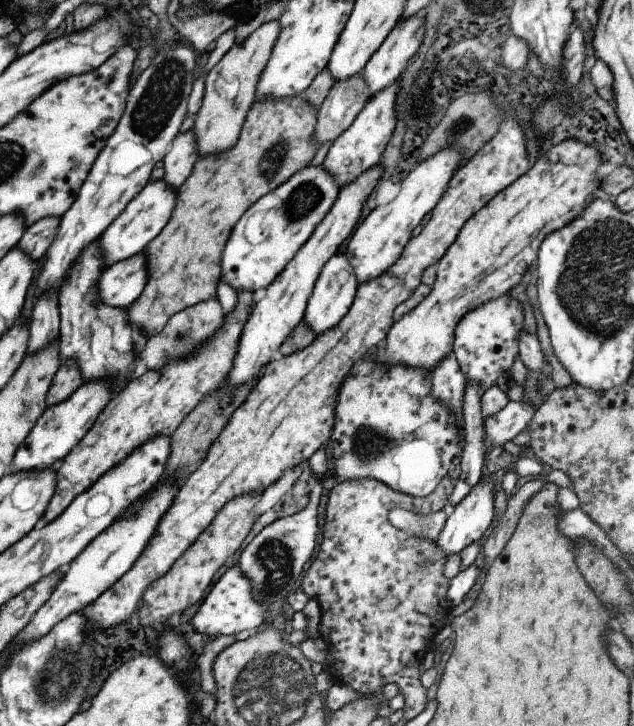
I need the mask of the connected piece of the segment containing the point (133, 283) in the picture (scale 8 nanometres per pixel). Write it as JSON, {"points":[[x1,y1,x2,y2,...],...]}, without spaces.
{"points":[[143,252,105,266,96,281,98,301,107,306,126,308,140,295,146,276]]}

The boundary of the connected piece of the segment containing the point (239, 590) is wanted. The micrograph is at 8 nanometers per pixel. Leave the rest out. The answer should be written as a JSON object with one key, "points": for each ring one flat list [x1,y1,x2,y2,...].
{"points":[[231,567,209,588,207,596,194,613,189,623,195,632,195,641,215,636,229,634,233,636,241,630,253,630,261,624,263,611,267,608,256,603,250,595,250,584,248,578,243,576,238,567]]}

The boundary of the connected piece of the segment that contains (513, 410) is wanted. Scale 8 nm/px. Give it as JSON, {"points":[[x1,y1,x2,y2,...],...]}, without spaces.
{"points":[[507,401,507,404,487,418,482,418,483,446,486,449,502,447,505,442,527,427,535,411,523,401]]}

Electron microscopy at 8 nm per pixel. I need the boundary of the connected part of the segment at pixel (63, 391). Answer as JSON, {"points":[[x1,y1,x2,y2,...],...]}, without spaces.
{"points":[[65,359,53,375,46,394,46,404,54,405,65,400,82,382,76,362,73,359]]}

